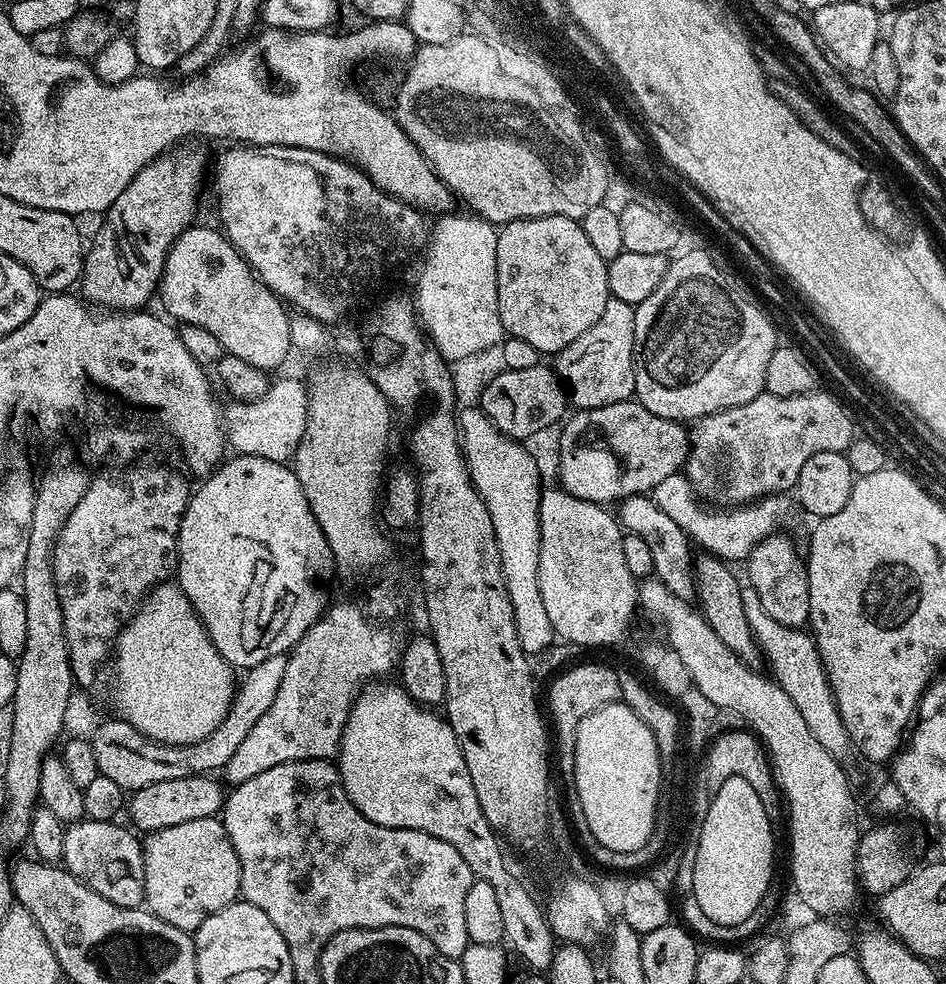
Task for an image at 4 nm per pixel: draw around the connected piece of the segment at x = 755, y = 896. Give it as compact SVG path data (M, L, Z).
M726 778L726 782L715 785L712 801L707 801L706 818L701 823L701 834L697 840L697 857L694 860L692 893L700 896L702 912L712 916L717 925L736 926L745 921L758 902L773 884L772 859L776 856L776 840L772 837L774 822L767 817L766 806L754 786L746 778Z

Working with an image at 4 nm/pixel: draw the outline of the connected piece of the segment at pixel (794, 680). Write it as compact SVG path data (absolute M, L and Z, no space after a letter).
M751 586L744 588L742 606L746 608L746 618L750 624L752 636L760 647L763 659L769 664L770 675L777 684L790 694L790 702L798 706L798 714L802 714L806 726L810 726L810 734L822 742L822 746L834 759L843 761L844 755L850 752L846 726L842 724L842 714L838 714L836 699L824 670L816 641L807 631L798 628L787 628L780 622L774 622L766 610L762 610L762 602L758 602L758 594Z

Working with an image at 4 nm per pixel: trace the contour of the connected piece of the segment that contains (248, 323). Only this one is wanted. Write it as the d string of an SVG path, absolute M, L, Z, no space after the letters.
M190 226L172 243L160 279L158 300L164 303L173 321L202 326L202 330L214 334L229 357L237 356L242 363L264 372L278 367L293 351L289 309L260 281L227 236L217 229L216 233L212 228L196 227Z

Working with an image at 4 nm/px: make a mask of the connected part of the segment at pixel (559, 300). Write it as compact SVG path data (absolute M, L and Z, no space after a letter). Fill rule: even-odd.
M539 216L529 220L515 220L503 225L497 231L498 238L498 314L502 318L502 326L508 336L522 338L534 346L542 354L555 354L562 351L574 338L582 338L598 318L602 318L602 310L606 310L606 302L610 299L608 291L608 265L599 254L594 251L594 246L586 238L586 230L582 230L579 220L571 220L565 216Z

